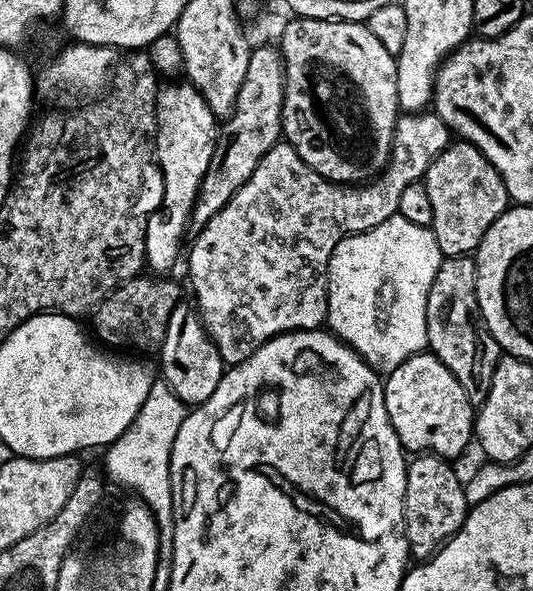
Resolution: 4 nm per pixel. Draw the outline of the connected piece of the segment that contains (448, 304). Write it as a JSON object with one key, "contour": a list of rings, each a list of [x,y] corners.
{"contour":[[[472,257],[445,258],[439,272],[435,272],[435,280],[427,296],[427,336],[428,349],[443,364],[447,364],[451,376],[455,376],[459,384],[463,384],[463,392],[467,392],[470,402],[474,404],[484,402],[487,392],[491,392],[491,376],[495,376],[495,368],[503,357],[503,351],[481,319],[481,309],[477,299],[477,263]]]}

